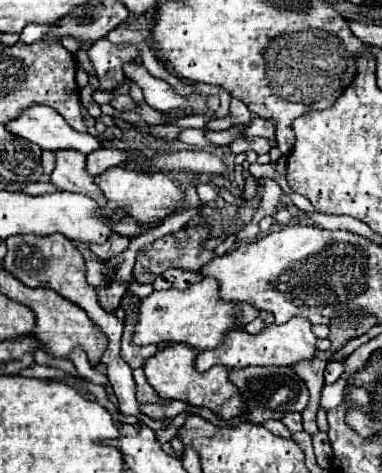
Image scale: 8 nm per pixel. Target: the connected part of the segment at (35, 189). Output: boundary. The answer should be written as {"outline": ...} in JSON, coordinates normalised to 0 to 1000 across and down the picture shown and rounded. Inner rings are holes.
{"outline":[[[86,387],[65,400],[65,408],[76,412],[107,412],[107,408],[144,408],[154,404],[154,395],[144,395],[139,387]]]}

